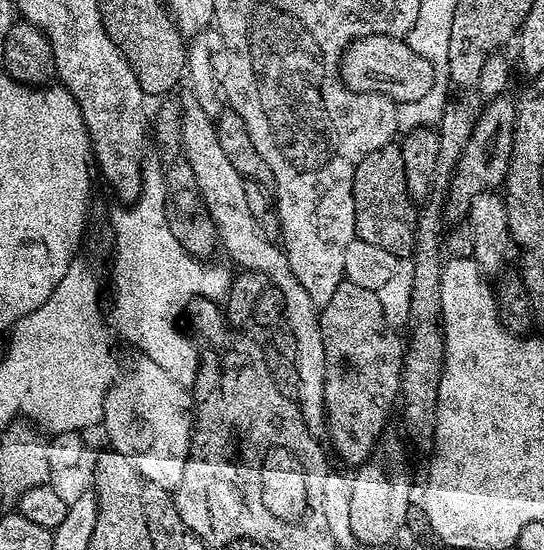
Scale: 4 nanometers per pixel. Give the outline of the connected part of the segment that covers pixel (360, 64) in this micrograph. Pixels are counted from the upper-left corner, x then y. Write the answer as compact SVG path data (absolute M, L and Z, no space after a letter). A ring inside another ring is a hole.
M394 34L362 35L343 50L343 55L339 58L339 78L350 91L383 95L398 105L421 101L421 97L425 97L425 93L429 93L431 86L437 82L437 72L429 60L418 55L406 41Z

